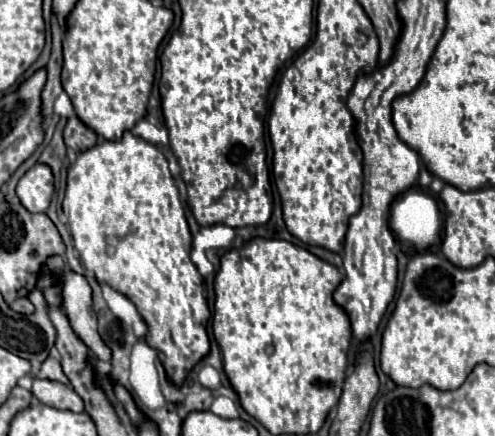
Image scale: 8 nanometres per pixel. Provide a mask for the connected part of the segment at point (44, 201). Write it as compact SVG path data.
M35 164L17 182L17 196L29 212L47 212L53 196L53 174L45 164Z

